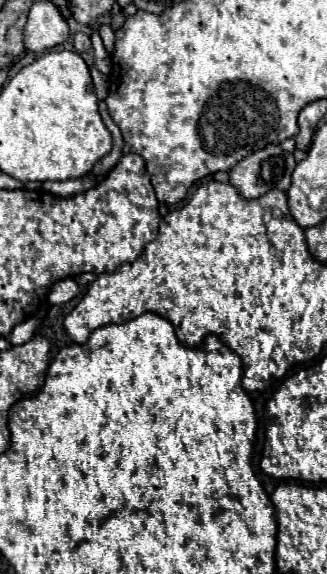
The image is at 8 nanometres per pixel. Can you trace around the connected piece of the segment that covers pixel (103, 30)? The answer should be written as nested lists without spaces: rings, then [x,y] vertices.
[[[100,25],[100,37],[104,41],[104,47],[108,53],[114,51],[114,31],[110,25]]]

